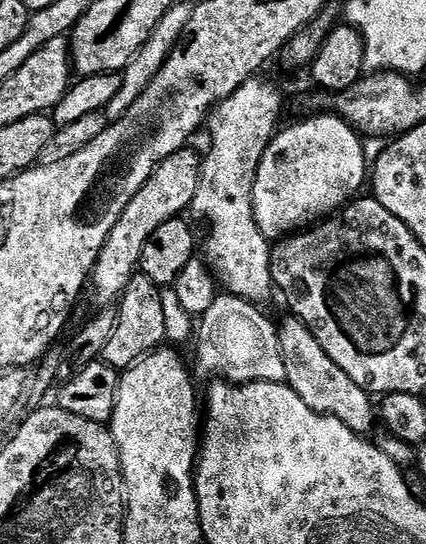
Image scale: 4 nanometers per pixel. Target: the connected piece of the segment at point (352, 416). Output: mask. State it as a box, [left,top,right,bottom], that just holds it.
[278,316,376,435]

